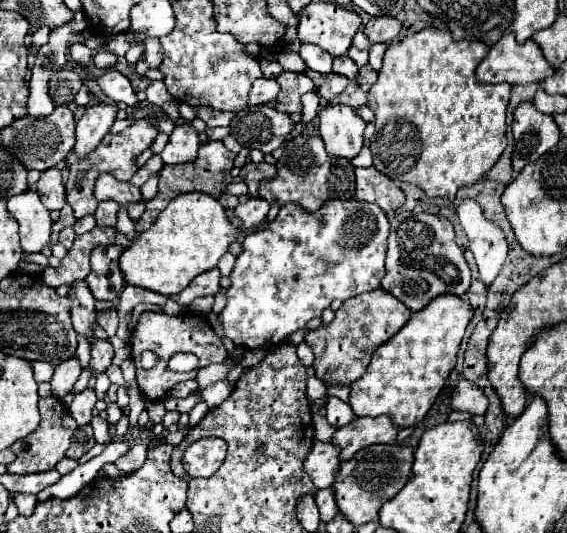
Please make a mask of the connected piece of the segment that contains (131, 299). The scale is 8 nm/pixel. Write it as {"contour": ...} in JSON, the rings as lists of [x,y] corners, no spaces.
{"contour":[[[125,286],[123,292],[121,292],[121,298],[119,298],[119,330],[117,330],[117,336],[123,340],[127,338],[127,332],[129,332],[129,320],[131,320],[131,310],[135,308],[135,304],[139,302],[151,302],[151,304],[159,304],[159,306],[165,306],[167,298],[161,296],[161,294],[153,294],[151,290],[141,290],[137,286]]]}

